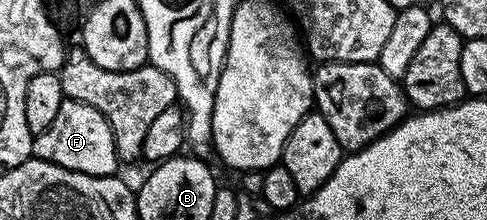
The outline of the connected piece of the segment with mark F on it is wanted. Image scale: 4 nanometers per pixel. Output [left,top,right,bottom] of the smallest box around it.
[32,100,118,177]

